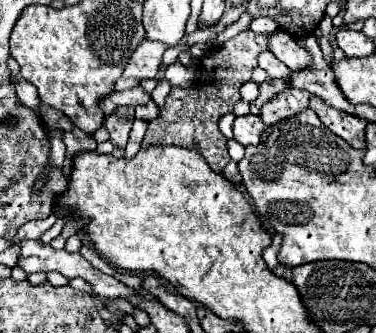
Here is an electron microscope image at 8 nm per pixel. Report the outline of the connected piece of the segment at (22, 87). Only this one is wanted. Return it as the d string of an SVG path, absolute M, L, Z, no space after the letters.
M16 78L16 96L18 96L18 102L22 104L30 104L32 110L38 114L38 106L40 106L40 100L38 100L38 90L26 82L24 78Z

